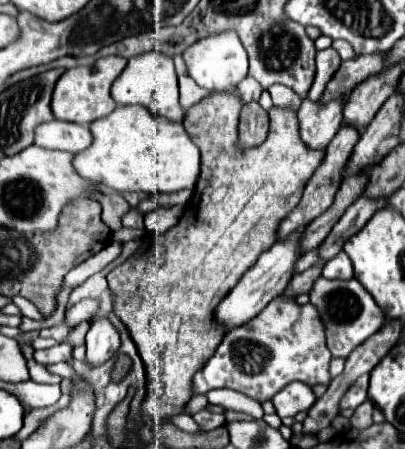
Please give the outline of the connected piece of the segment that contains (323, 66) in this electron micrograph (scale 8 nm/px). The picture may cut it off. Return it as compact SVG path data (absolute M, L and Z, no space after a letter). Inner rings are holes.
M329 47L325 51L317 51L317 75L315 75L313 87L307 95L311 101L321 99L321 95L325 91L325 85L335 75L335 69L339 69L339 65L341 65L341 57L333 47Z

